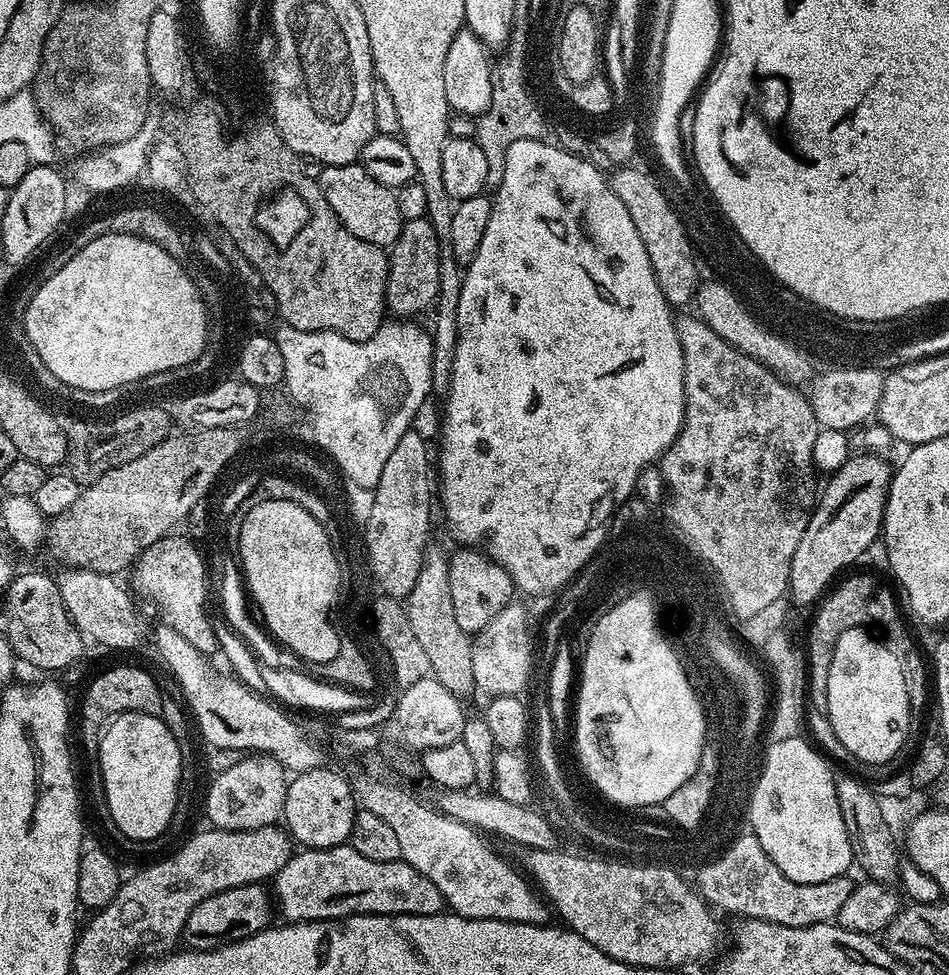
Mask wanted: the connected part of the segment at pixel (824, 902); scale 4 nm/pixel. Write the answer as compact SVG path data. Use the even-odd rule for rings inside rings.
M743 835L735 847L723 849L713 864L708 864L697 874L698 891L713 909L721 913L733 912L736 918L765 920L778 926L814 926L835 921L842 902L850 898L854 887L851 875L830 878L830 882L795 884L762 850L755 836Z

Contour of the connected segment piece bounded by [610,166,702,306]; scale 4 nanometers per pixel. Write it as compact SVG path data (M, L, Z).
M620 166L611 173L610 183L614 194L622 198L622 206L626 206L634 226L638 226L638 234L642 234L642 246L646 246L646 254L650 254L650 266L654 266L654 274L669 304L691 305L702 275L696 269L696 252L681 220L681 213L675 207L672 209L672 204L668 201L669 193L664 193L656 185L656 180L650 173L630 167Z

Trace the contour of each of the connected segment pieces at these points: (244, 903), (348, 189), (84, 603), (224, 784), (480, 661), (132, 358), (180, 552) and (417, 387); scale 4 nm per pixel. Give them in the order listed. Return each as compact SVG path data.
M263 883L234 886L230 890L212 894L210 898L198 902L194 910L190 910L182 940L189 949L198 952L221 948L223 944L250 938L269 927L273 923L272 912L274 916L274 900Z
M359 162L346 166L325 166L318 183L326 202L330 202L330 210L338 214L342 226L346 226L354 238L362 238L362 242L370 242L385 250L391 249L404 225L404 219L398 214L393 189L382 186L382 182L374 182L374 178L370 178L364 165Z
M65 567L64 572L55 573L54 579L62 594L62 602L70 614L70 618L89 641L97 640L104 648L136 648L144 640L144 624L132 605L133 597L119 584L115 575L107 572L95 572L89 568Z
M248 754L238 765L225 772L217 772L212 785L207 785L206 799L203 801L203 811L208 812L208 824L214 828L220 828L223 832L241 832L242 830L254 830L255 828L273 827L283 817L284 803L286 802L286 790L290 776L284 767L272 756L263 754Z
M506 605L498 615L479 632L472 645L474 678L476 687L482 693L493 696L515 696L523 693L528 679L532 676L532 646L534 639L524 624L524 612L521 608Z
M117 232L106 233L90 242L89 245L82 246L65 265L62 265L58 272L49 278L33 294L33 298L23 309L23 323L25 334L34 350L38 352L42 361L49 368L51 374L60 378L62 382L68 383L70 387L78 387L88 391L106 391L123 384L139 385L148 376L159 372L175 373L175 367L183 361L192 360L200 352L202 341L202 309L197 293L193 291L192 284L178 274L176 260L162 246L154 246L154 242L143 240L130 234L118 234Z
M183 540L164 541L164 544L154 542L154 546L150 546L136 559L134 565L134 573L136 572L136 592L135 595L141 596L144 600L149 600L154 607L160 611L160 616L165 625L174 630L178 630L178 634L182 634L184 638L192 646L197 648L204 656L211 657L212 651L216 652L219 649L219 638L216 636L217 625L208 617L210 612L209 605L201 601L201 592L203 591L203 584L201 584L201 566L199 557L192 548L185 544Z
M416 322L392 323L396 324L381 324L374 342L351 340L337 332L311 332L287 326L274 332L282 354L283 387L288 388L288 396L316 408L320 443L335 453L360 484L376 481L385 456L398 446L398 438L413 427L416 411L432 392L431 335Z

